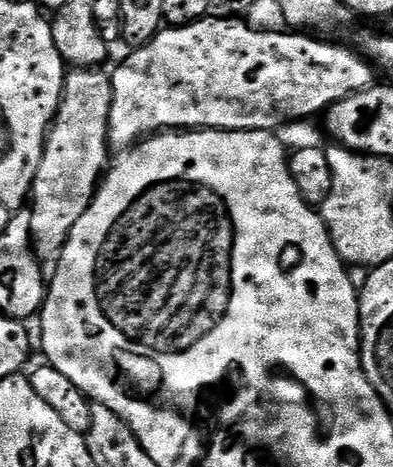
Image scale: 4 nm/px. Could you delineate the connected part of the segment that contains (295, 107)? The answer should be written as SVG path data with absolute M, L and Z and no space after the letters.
M207 16L198 22L187 26L171 26L158 31L151 42L131 49L130 55L112 70L114 92L112 94L112 112L108 124L109 143L115 151L129 150L131 146L142 141L143 138L151 137L155 132L177 132L183 130L273 130L285 122L294 122L297 118L310 118L313 114L321 115L329 110L332 104L344 100L350 94L375 85L376 70L373 65L357 49L349 50L346 46L337 46L334 42L321 42L321 37L311 36L306 32L286 32L290 34L273 34L270 30L253 30L234 18L214 18Z

